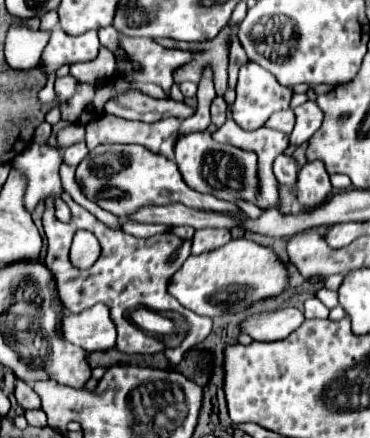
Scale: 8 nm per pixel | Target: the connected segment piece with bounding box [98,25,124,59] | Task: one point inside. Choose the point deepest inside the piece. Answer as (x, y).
(109, 37)

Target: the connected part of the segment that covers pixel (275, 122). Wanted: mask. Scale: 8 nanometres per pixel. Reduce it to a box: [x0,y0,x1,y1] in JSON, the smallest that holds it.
[266,109,294,133]

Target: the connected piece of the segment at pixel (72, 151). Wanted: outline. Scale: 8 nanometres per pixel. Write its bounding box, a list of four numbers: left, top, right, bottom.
[64,141,88,167]

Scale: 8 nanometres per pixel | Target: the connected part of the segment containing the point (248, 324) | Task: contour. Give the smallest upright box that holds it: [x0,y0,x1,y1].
[240,309,304,341]

